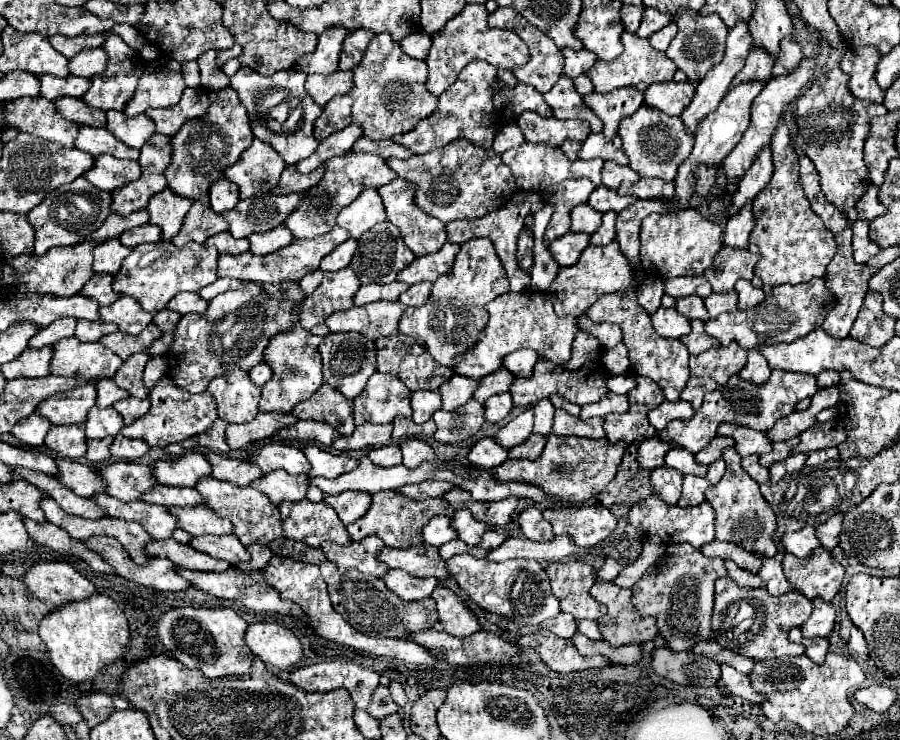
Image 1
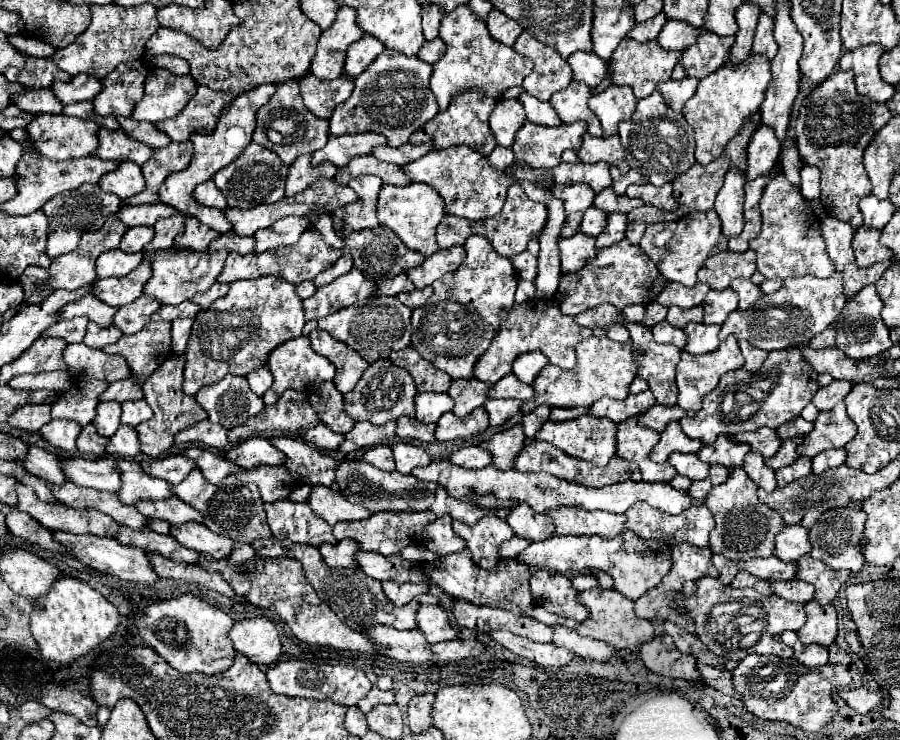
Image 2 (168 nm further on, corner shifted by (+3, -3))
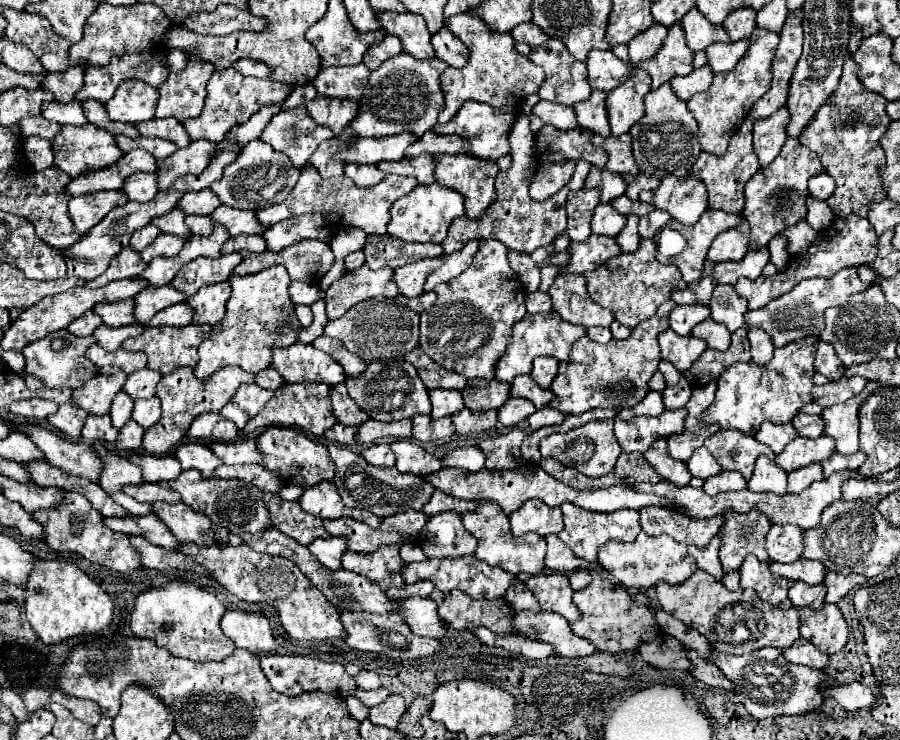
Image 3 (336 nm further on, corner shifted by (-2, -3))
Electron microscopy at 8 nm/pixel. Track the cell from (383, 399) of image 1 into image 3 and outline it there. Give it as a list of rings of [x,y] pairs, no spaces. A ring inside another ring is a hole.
[[[388,360],[388,362],[370,362],[368,368],[356,376],[356,378],[346,378],[346,388],[350,398],[364,410],[368,412],[374,420],[382,422],[394,422],[394,420],[404,420],[412,418],[416,414],[430,414],[430,398],[428,390],[422,384],[416,368],[406,362],[406,360]]]

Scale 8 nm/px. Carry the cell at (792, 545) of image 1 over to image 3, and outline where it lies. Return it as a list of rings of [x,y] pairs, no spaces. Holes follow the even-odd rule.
[[[772,524],[766,534],[766,552],[772,562],[794,562],[802,550],[802,530],[798,526],[776,526]]]

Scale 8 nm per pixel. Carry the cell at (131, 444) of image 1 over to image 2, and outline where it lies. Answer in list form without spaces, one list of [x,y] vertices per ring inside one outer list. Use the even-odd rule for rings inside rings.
[[[119,426],[119,430],[107,442],[107,454],[113,458],[135,458],[141,454],[139,438],[131,426]]]

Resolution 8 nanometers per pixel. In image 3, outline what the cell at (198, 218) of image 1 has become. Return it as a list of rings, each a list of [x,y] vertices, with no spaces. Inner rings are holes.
[[[186,216],[186,224],[190,226],[192,234],[210,234],[212,220],[208,216]]]

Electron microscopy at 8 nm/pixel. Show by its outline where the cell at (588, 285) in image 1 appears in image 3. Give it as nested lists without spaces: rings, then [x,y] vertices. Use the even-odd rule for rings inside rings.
[[[642,240],[640,250],[636,254],[618,254],[612,258],[612,262],[606,262],[604,266],[596,268],[594,272],[584,274],[586,276],[586,286],[588,294],[594,302],[598,302],[604,308],[610,308],[614,313],[614,318],[628,326],[634,328],[642,320],[650,318],[656,314],[658,306],[666,302],[672,294],[672,290],[682,290],[688,284],[682,280],[680,270],[672,264],[660,264],[656,260],[656,242],[654,240]]]

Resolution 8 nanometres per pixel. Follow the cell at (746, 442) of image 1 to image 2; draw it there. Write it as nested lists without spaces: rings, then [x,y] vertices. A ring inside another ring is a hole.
[[[759,428],[755,432],[741,432],[737,436],[737,440],[747,442],[751,446],[751,452],[763,454],[763,458],[773,456],[781,446],[781,440],[773,428]]]

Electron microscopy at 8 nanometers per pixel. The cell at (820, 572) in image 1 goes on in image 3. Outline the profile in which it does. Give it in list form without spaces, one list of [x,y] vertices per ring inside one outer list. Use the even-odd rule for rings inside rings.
[[[828,572],[828,578],[824,580],[824,586],[828,588],[828,594],[826,594],[826,602],[838,602],[840,598],[844,598],[854,586],[854,578],[852,576],[842,576],[842,574],[836,574],[836,572]]]

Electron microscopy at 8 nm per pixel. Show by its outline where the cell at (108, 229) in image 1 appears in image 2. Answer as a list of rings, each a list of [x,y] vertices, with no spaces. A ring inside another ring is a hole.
[[[143,204],[143,206],[121,206],[115,214],[125,226],[153,226],[157,218],[167,218],[175,214],[175,210],[167,204]]]

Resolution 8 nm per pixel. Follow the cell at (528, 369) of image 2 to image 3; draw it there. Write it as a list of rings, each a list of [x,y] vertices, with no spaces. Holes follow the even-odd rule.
[[[540,356],[540,358],[536,358],[534,370],[530,376],[538,382],[540,388],[550,388],[556,374],[558,374],[558,360],[548,358],[548,356]]]

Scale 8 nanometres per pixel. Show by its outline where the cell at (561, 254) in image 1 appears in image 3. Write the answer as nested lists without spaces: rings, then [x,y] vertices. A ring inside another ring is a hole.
[[[592,234],[586,242],[572,242],[568,252],[570,252],[568,272],[584,274],[584,272],[596,270],[610,258],[618,256],[622,250],[620,250],[616,238]]]

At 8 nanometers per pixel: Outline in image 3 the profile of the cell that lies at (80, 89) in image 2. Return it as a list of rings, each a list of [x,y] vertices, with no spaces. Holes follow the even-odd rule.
[[[166,50],[140,52],[140,54],[124,54],[120,58],[112,56],[112,62],[106,64],[106,66],[88,66],[86,68],[86,76],[84,76],[84,86],[82,86],[82,90],[78,92],[76,98],[80,102],[92,98],[92,100],[98,100],[98,102],[106,104],[114,96],[114,92],[120,86],[120,82],[130,80],[130,78],[142,80],[142,82],[146,82],[150,86],[160,86],[168,78],[168,74],[170,74],[170,70],[166,66],[166,54],[168,54]]]

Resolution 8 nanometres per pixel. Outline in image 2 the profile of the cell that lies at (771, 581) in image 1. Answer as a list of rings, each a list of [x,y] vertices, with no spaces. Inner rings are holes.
[[[771,580],[771,588],[773,594],[777,594],[779,598],[785,598],[789,602],[809,602],[813,600],[813,586],[803,582],[803,580]]]

